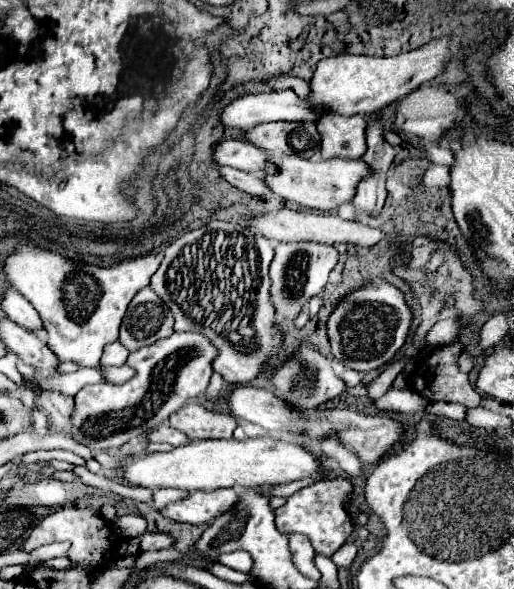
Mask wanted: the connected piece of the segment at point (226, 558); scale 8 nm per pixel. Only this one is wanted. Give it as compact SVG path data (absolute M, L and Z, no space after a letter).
M246 551L222 553L222 555L218 555L216 561L222 563L222 565L226 565L226 567L230 567L230 569L242 571L242 573L250 573L252 571L252 557Z

